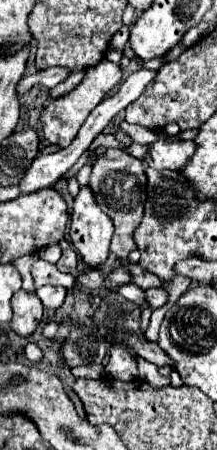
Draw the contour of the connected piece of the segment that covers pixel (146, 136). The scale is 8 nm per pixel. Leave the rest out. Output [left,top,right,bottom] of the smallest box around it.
[121,121,179,143]

